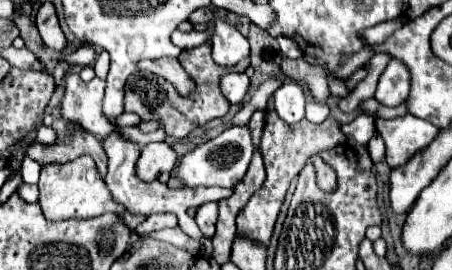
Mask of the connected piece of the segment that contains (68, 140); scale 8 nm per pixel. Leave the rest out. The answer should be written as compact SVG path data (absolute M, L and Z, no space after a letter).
M55 107L55 131L57 131L55 143L29 145L26 154L33 161L37 161L39 165L47 165L47 163L73 161L81 155L91 155L95 159L101 175L107 173L107 155L105 155L99 139L93 133L87 133L85 129L79 129L73 123L67 123L59 115L59 107Z

